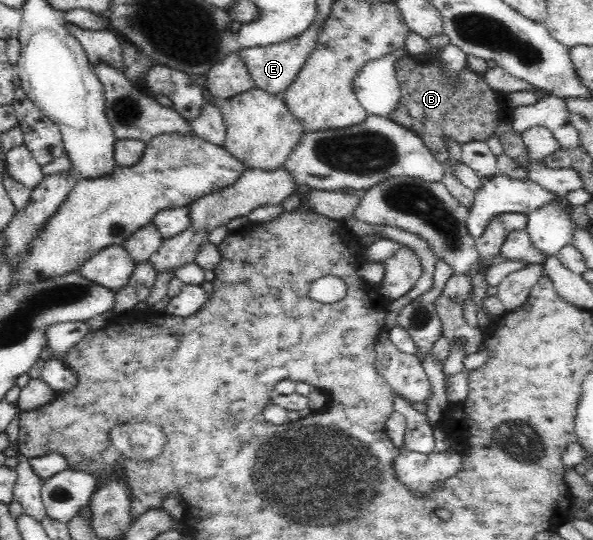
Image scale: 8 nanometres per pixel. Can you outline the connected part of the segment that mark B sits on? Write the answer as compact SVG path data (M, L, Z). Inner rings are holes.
M400 58L395 62L394 65L395 75L400 87L400 96L401 99L399 100L399 105L390 113L390 119L393 120L395 123L398 123L399 125L402 125L403 127L406 127L408 130L411 130L412 132L415 132L421 140L423 140L423 144L429 148L429 151L431 154L433 154L433 157L440 163L443 164L447 159L450 157L448 154L447 148L445 147L445 142L443 142L443 137L450 137L450 139L454 139L455 141L458 141L458 143L469 143L469 141L485 141L491 133L496 133L497 137L500 137L503 153L506 153L519 165L519 167L527 167L527 150L525 150L525 146L523 146L523 140L521 140L521 133L516 134L511 130L511 124L509 124L509 117L506 117L504 115L504 107L503 107L503 117L499 117L499 101L500 101L500 93L496 92L494 89L491 89L490 86L487 85L487 82L484 80L484 74L483 72L478 72L474 70L469 70L468 68L465 68L460 75L460 82L455 86L451 86L449 82L447 82L447 78L445 78L445 74L443 74L443 69L441 69L441 66L437 66L437 64L432 63L431 61L424 61L424 62L411 62L409 58Z

